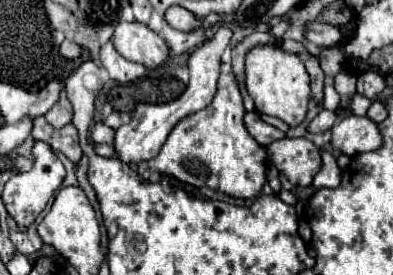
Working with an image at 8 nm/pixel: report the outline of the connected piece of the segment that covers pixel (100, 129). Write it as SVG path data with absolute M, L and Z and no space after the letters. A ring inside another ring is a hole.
M96 123L94 129L92 129L92 133L90 133L90 137L92 137L94 143L112 143L114 131L110 127L106 127L104 123Z

